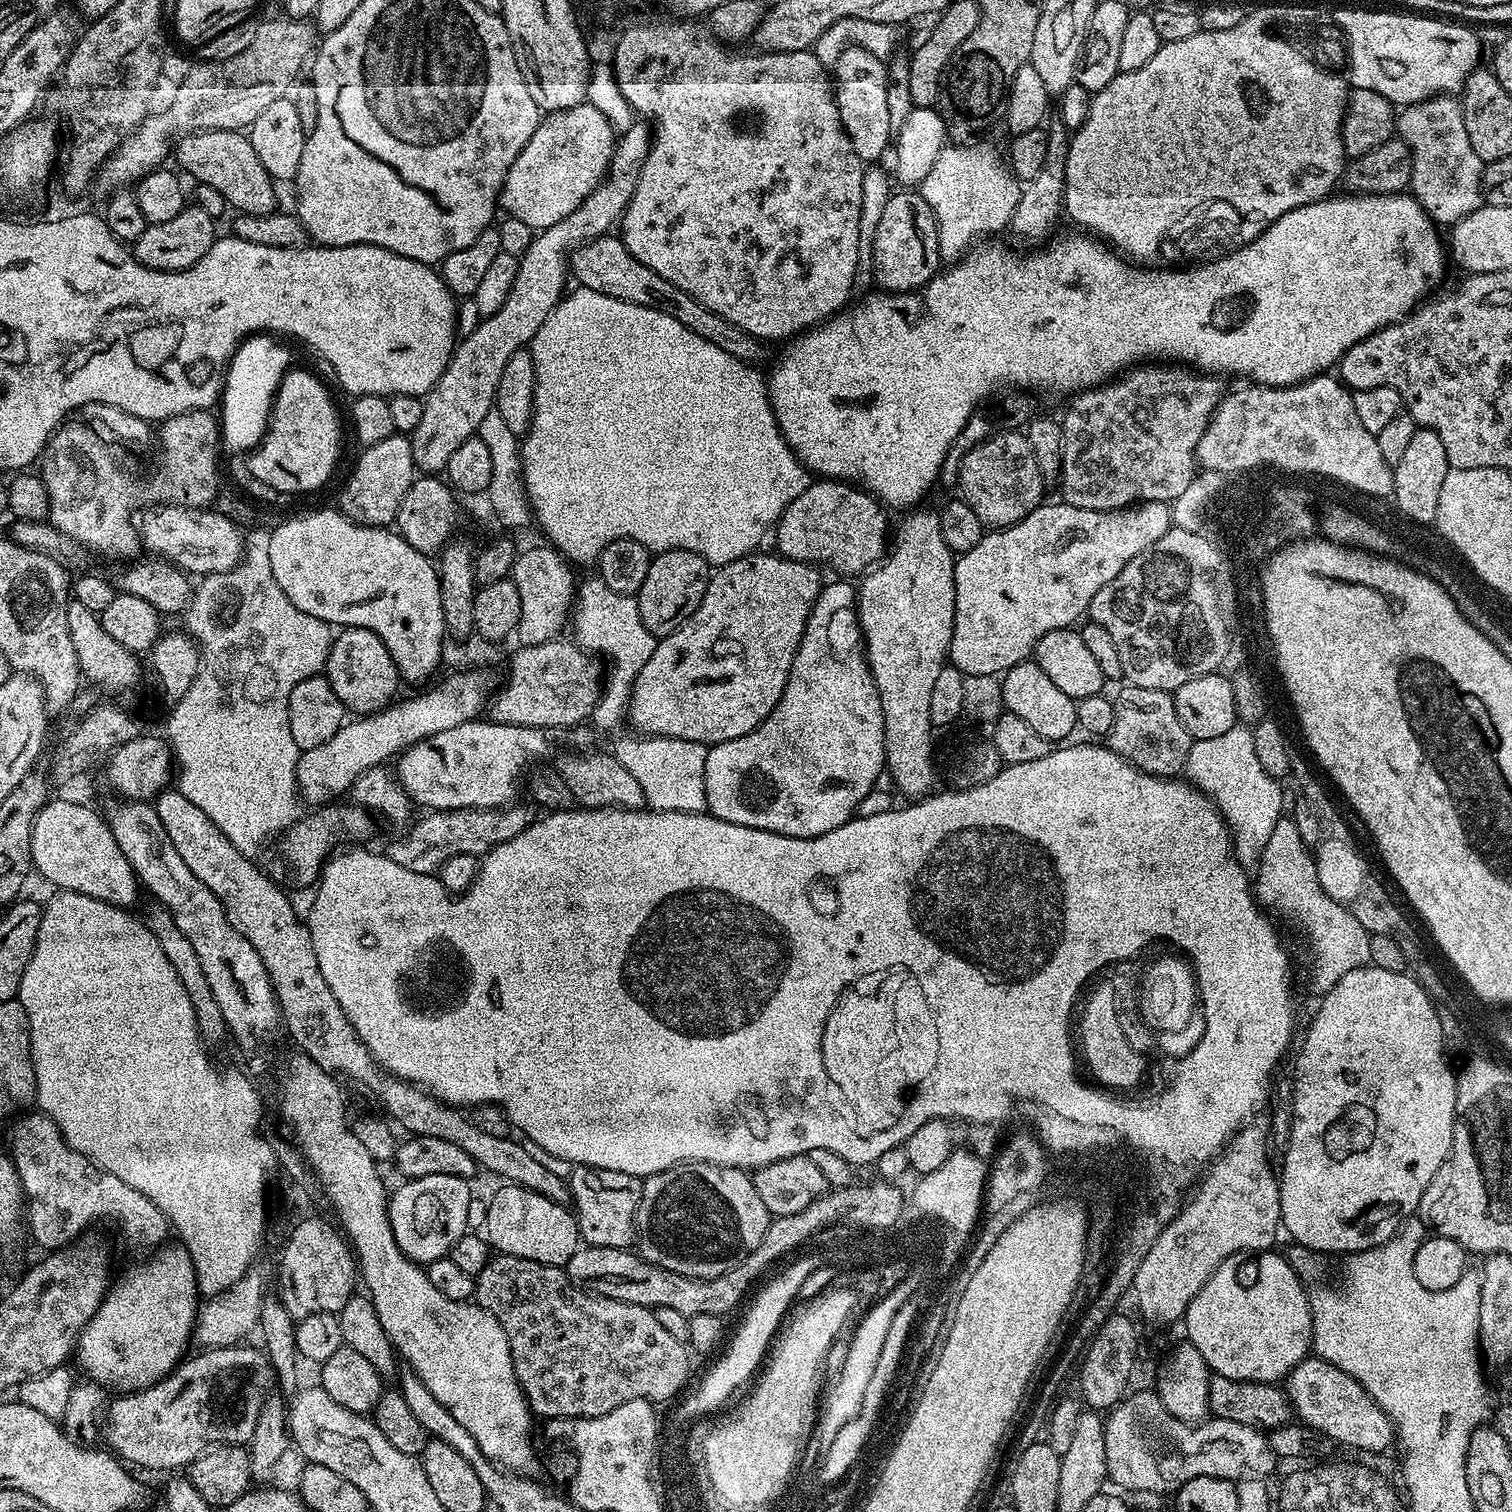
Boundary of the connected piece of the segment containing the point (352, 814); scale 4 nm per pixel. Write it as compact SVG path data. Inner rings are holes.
M329 802L317 807L309 816L307 813L297 821L295 826L283 833L284 856L288 859L288 864L298 879L319 881L321 871L329 859L330 853L337 847L337 845L335 846L336 839L340 835L344 835L348 842L368 842L364 840L370 839L375 834L376 824L372 821L375 819L370 815L368 809L351 802L340 803L344 802Z

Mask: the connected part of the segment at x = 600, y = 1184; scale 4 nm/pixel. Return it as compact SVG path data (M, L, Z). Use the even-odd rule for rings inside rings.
M576 1166L571 1169L572 1180L570 1176L570 1200L574 1207L574 1215L576 1218L577 1226L579 1228L579 1239L583 1241L585 1245L593 1248L628 1248L634 1240L634 1213L638 1202L640 1201L640 1185L642 1183L641 1177L632 1176L627 1170L621 1170L619 1168L590 1168L587 1166Z

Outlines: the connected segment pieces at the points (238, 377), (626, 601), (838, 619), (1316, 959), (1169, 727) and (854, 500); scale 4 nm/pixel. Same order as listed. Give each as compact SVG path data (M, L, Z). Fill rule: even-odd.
M268 334L250 336L228 361L222 389L222 444L225 449L247 453L264 439L276 389L285 372L293 367L291 350L283 348L279 342L279 339Z
M598 578L579 581L575 589L574 607L570 613L570 630L571 628L576 635L576 647L589 654L601 652L612 663L612 669L609 672L607 669L606 679L602 684L600 700L590 717L597 729L612 728L619 720L625 719L630 681L642 670L642 666L646 666L646 662L650 662L650 654L654 654L658 637L650 634L646 626L642 626L642 614L638 614L635 596L614 594L614 590L610 590L610 586L606 586L606 582Z
M840 583L844 584L821 587L778 706L750 734L708 748L704 767L707 811L719 820L809 840L853 819L862 798L877 787L876 779L886 768L882 702L864 653L864 634L855 610L857 589L851 583Z
M1282 816L1275 823L1273 833L1262 850L1262 858L1254 874L1254 894L1263 907L1292 914L1304 926L1310 948L1310 984L1315 995L1321 996L1330 991L1338 979L1350 970L1370 964L1371 933L1348 909L1323 890L1315 857L1303 842L1291 817Z
M1124 686L1112 700L1114 726L1110 726L1106 746L1126 763L1152 776L1176 778L1184 771L1184 763L1190 754L1192 736L1182 726L1178 710L1174 710L1171 695L1162 690L1146 690Z
M820 478L809 483L808 488L802 490L802 494L798 494L798 498L794 498L794 502L790 502L790 506L786 506L786 510L776 521L774 525L775 551L785 560L803 560L813 566L829 564L834 571L844 575L841 577L852 578L848 576L856 575L859 577L879 564L886 555L886 541L890 536L887 514L889 515L882 507L881 501L867 491L842 480Z

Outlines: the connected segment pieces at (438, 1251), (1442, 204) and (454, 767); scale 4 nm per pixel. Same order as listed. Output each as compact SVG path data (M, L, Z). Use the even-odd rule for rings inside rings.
M430 1174L417 1180L405 1179L388 1201L388 1217L394 1238L402 1250L416 1264L426 1266L451 1253L454 1242L469 1231L468 1211L472 1208L469 1181L463 1176Z
M1441 94L1407 105L1401 112L1404 113L1399 113L1396 132L1412 150L1411 195L1437 225L1454 225L1481 207L1480 179L1485 166L1474 154L1474 146L1470 146L1463 103L1455 95Z
M488 718L467 720L405 748L396 769L398 780L403 784L411 803L416 806L421 804L424 810L445 812L459 808L502 808L517 799L516 787L520 784L520 775L528 760L540 760L547 754L548 736L549 733L542 728L498 724Z

